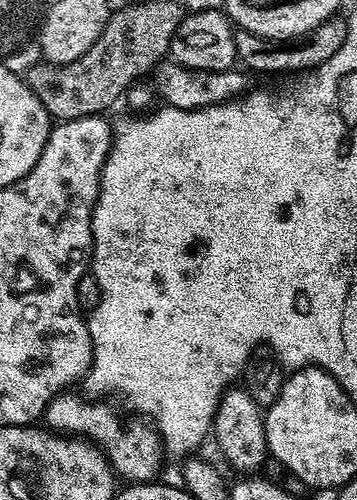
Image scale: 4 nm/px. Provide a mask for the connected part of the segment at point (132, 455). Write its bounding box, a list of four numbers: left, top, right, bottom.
[46,391,165,482]

